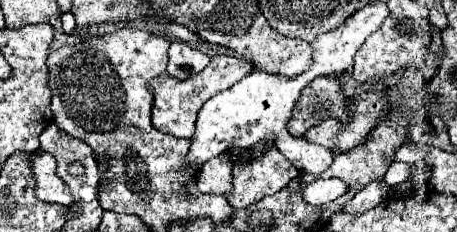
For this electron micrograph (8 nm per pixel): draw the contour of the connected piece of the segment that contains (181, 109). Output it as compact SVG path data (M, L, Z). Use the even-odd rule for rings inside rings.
M216 55L210 59L208 67L204 71L200 71L198 75L186 79L186 81L178 81L174 77L170 77L168 73L162 73L160 77L152 79L148 89L154 95L154 103L152 103L152 125L162 131L162 133L170 133L174 137L182 137L182 139L190 139L194 135L194 121L198 115L198 109L202 107L204 101L208 101L210 97L214 97L216 93L232 87L234 83L238 83L240 79L244 79L250 73L250 63L238 57L228 57L228 55Z

